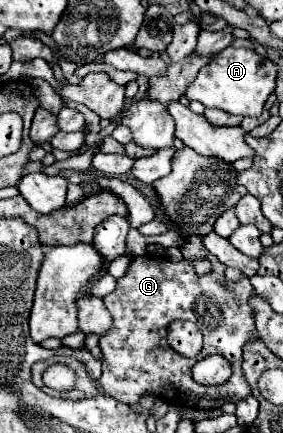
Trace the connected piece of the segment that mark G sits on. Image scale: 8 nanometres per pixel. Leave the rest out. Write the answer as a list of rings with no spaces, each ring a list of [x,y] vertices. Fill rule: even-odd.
[[[191,237],[183,245],[183,261],[169,261],[165,257],[135,257],[129,265],[129,271],[123,279],[117,281],[117,289],[103,297],[105,307],[113,317],[113,325],[109,333],[101,335],[101,353],[103,353],[103,369],[99,379],[93,380],[79,363],[71,365],[77,367],[77,381],[73,390],[56,391],[47,387],[41,381],[43,371],[53,363],[67,363],[63,355],[55,355],[47,361],[37,361],[33,365],[33,383],[51,397],[63,399],[82,399],[95,396],[100,386],[103,393],[109,393],[121,403],[133,405],[139,401],[143,393],[153,393],[169,403],[191,407],[191,409],[217,409],[227,401],[239,401],[251,395],[249,383],[243,375],[241,361],[243,361],[243,345],[249,339],[257,337],[255,323],[253,323],[253,309],[249,307],[247,299],[253,291],[249,279],[235,281],[231,291],[223,287],[225,265],[217,261],[209,251],[203,249],[199,237]],[[207,259],[213,265],[213,271],[199,277],[195,273],[193,261]],[[175,319],[189,319],[199,325],[205,335],[205,345],[201,357],[219,353],[233,361],[233,375],[229,381],[217,387],[205,387],[193,381],[191,367],[197,359],[187,359],[177,353],[167,343],[167,325]]]

